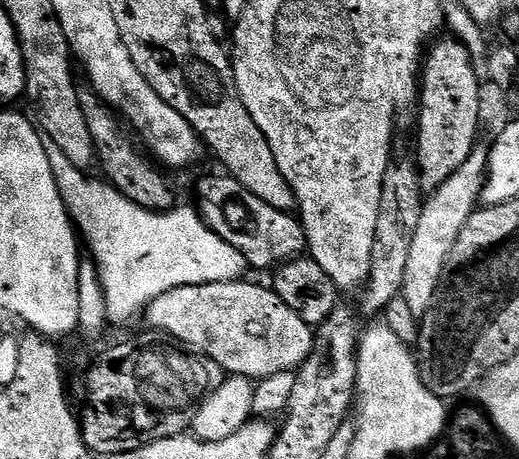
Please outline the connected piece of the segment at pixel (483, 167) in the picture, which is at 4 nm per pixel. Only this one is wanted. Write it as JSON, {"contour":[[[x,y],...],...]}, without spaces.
{"contour":[[[478,144],[467,157],[465,164],[450,176],[446,183],[427,195],[422,216],[418,220],[418,229],[414,231],[414,240],[410,243],[410,257],[406,263],[406,277],[402,280],[402,297],[410,312],[423,319],[434,304],[436,293],[446,268],[446,260],[462,232],[462,228],[478,209],[480,194],[484,189],[484,179],[488,166],[489,149]]]}

